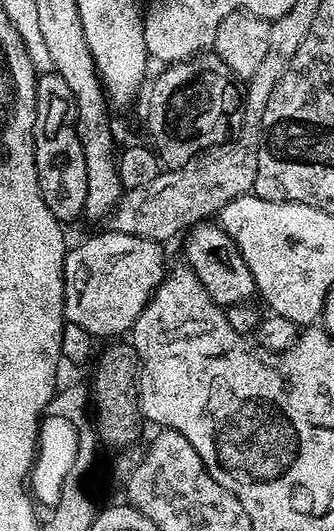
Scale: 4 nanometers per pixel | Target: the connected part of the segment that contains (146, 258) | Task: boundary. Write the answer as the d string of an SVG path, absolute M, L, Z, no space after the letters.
M107 228L104 234L95 234L85 239L80 246L72 245L63 258L64 319L77 324L77 328L85 328L85 332L89 332L95 340L115 340L126 335L135 325L137 316L147 307L155 289L163 282L163 250L160 243L145 240L141 236L129 236L113 228Z

